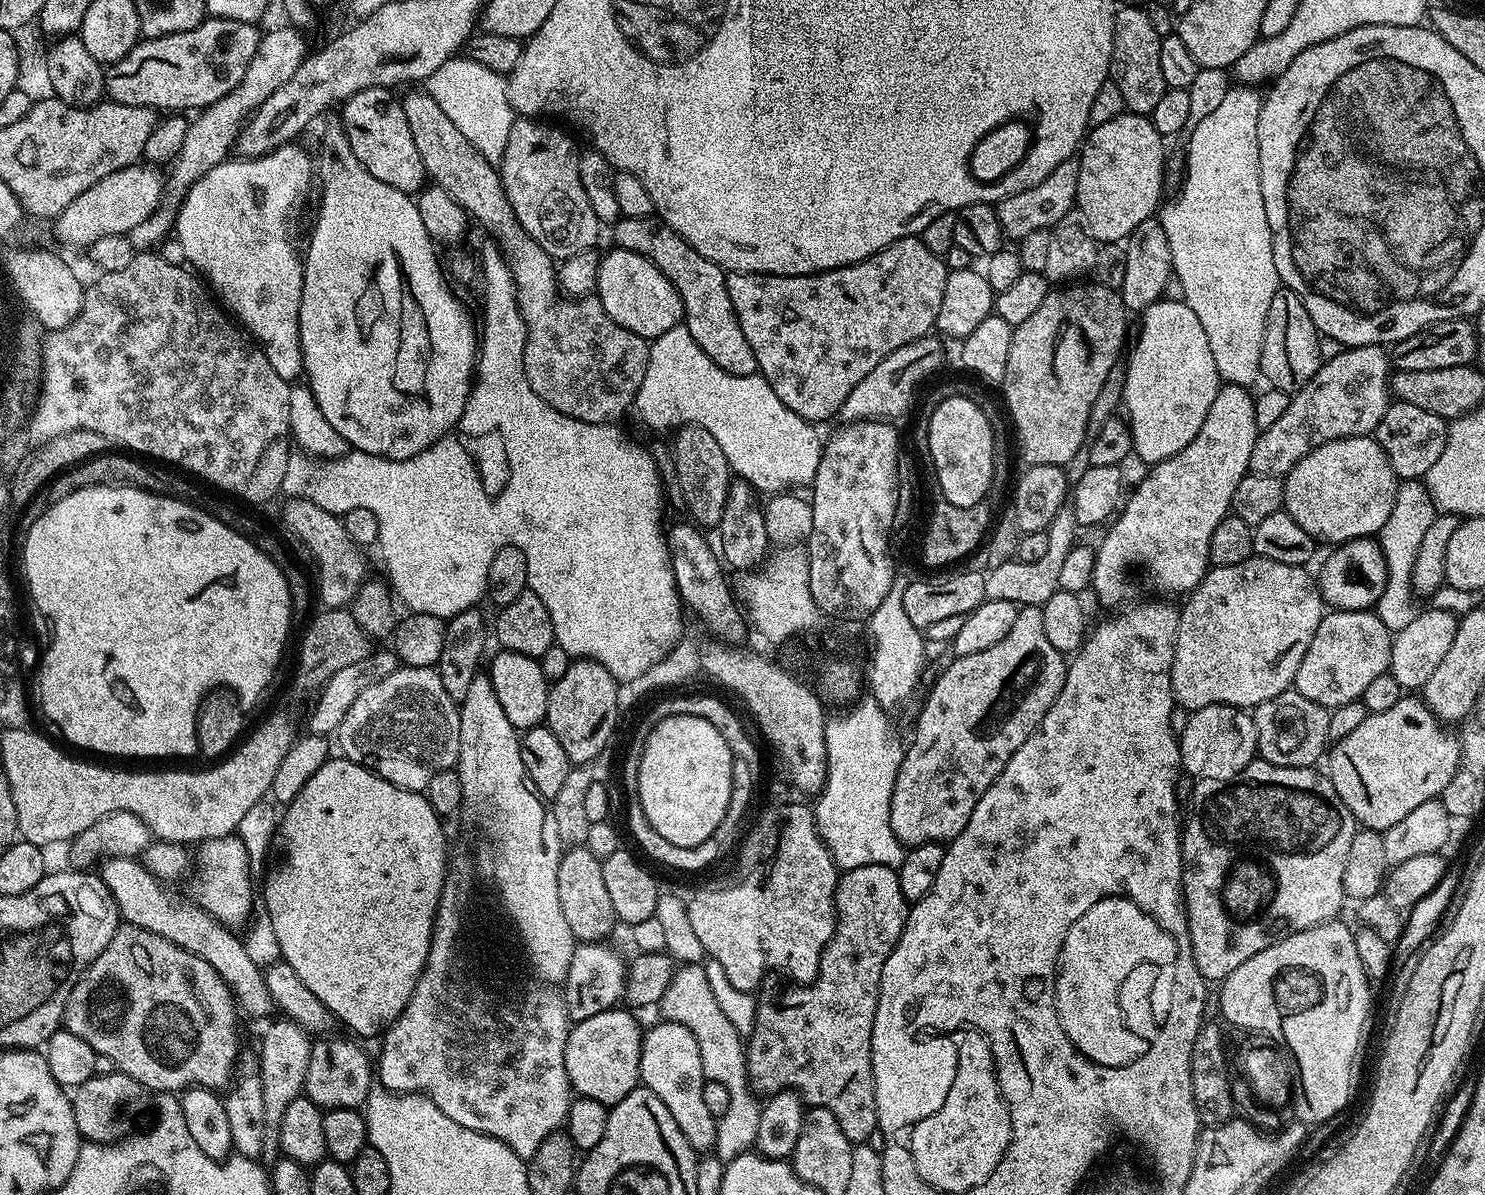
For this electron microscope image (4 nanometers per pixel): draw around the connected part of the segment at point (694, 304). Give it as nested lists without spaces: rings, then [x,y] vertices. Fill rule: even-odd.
[[[655,214],[646,218],[621,216],[618,223],[611,225],[610,232],[611,243],[615,247],[642,254],[676,287],[684,307],[682,323],[690,330],[694,342],[706,350],[714,366],[726,370],[726,374],[757,375],[754,350],[750,350],[750,342],[746,342],[742,326],[738,326],[734,302],[730,302],[725,269],[710,262],[710,258],[698,254],[698,250],[691,248],[665,220]]]

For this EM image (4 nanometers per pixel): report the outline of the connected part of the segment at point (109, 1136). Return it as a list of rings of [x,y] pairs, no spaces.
[[[115,1070],[101,1071],[92,1076],[82,1086],[71,1093],[74,1122],[81,1137],[94,1144],[114,1144],[133,1135],[132,1123],[140,1116],[140,1111],[148,1104],[149,1093],[124,1072]]]

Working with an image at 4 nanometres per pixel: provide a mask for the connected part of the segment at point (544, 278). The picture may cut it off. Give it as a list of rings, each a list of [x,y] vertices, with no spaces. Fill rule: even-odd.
[[[426,90],[420,92],[408,92],[402,96],[404,113],[406,114],[406,123],[410,126],[410,134],[414,137],[414,147],[418,150],[418,158],[422,158],[422,166],[424,167],[427,179],[431,183],[437,184],[442,190],[446,190],[446,194],[450,194],[450,198],[454,202],[458,202],[458,206],[462,206],[465,212],[473,221],[476,220],[493,236],[496,240],[501,240],[504,243],[502,247],[503,255],[506,257],[506,262],[512,271],[512,280],[516,283],[516,297],[518,298],[520,309],[522,310],[522,318],[527,322],[527,342],[526,348],[523,351],[523,368],[526,374],[527,381],[531,389],[548,405],[554,407],[559,413],[566,414],[567,417],[578,419],[582,422],[590,422],[591,425],[617,423],[619,417],[635,403],[638,390],[641,388],[642,378],[645,377],[646,362],[649,358],[649,341],[644,337],[634,334],[633,331],[626,330],[625,327],[618,326],[610,314],[606,314],[606,310],[602,306],[600,297],[593,294],[590,296],[581,296],[579,298],[565,298],[558,287],[558,268],[554,263],[553,257],[546,254],[546,250],[542,250],[542,246],[538,246],[538,242],[534,242],[534,238],[530,238],[530,234],[526,234],[526,230],[516,221],[514,210],[510,206],[510,202],[506,198],[506,190],[500,181],[500,174],[497,167],[489,162],[486,158],[482,158],[482,154],[478,154],[478,150],[474,150],[474,146],[470,146],[470,142],[466,142],[466,138],[459,132],[458,126],[454,126],[454,122],[450,122],[449,116],[438,107],[438,102],[434,102],[434,98],[430,98],[430,94]]]

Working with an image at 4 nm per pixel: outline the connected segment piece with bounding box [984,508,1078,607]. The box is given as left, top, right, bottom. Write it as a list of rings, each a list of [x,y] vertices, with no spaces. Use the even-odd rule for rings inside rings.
[[[1063,508],[1052,519],[1051,526],[1046,530],[1049,547],[1040,561],[1024,564],[1020,561],[993,565],[985,575],[985,599],[992,601],[1012,601],[1017,606],[1039,607],[1049,600],[1050,595],[1059,591],[1058,579],[1063,559],[1075,547],[1078,525],[1076,516],[1070,508]],[[991,571],[991,572],[990,572]]]

